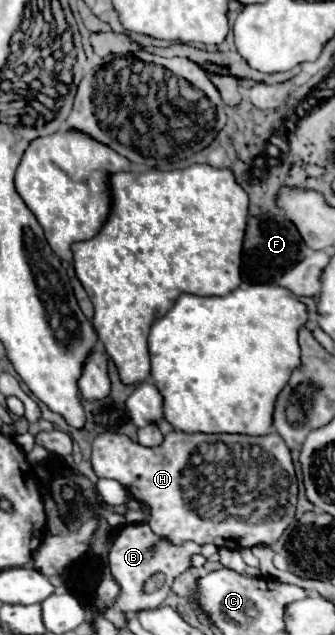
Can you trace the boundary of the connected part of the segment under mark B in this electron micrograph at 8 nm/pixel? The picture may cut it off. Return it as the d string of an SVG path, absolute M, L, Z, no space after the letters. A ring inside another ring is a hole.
M127 524L119 532L115 532L115 540L109 552L109 566L111 566L113 578L117 580L121 588L121 594L117 598L117 608L123 612L135 612L141 608L157 608L167 598L175 576L179 576L191 566L189 558L197 554L199 550L201 546L195 542L185 542L179 546L175 546L173 542L167 542L165 538L155 536L147 524ZM157 572L165 574L165 584L155 592L145 592L143 586L147 578Z

